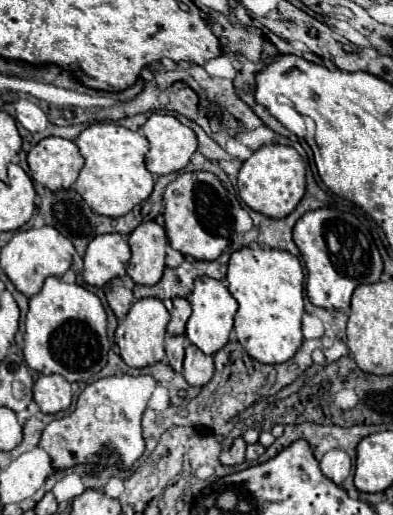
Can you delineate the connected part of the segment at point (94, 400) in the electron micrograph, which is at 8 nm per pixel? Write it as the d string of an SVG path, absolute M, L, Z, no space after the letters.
M113 375L91 383L77 399L75 409L61 419L51 421L39 441L53 461L55 469L67 469L77 463L95 463L101 447L115 447L119 451L119 465L131 467L143 453L145 441L141 437L141 415L155 389L151 375Z

